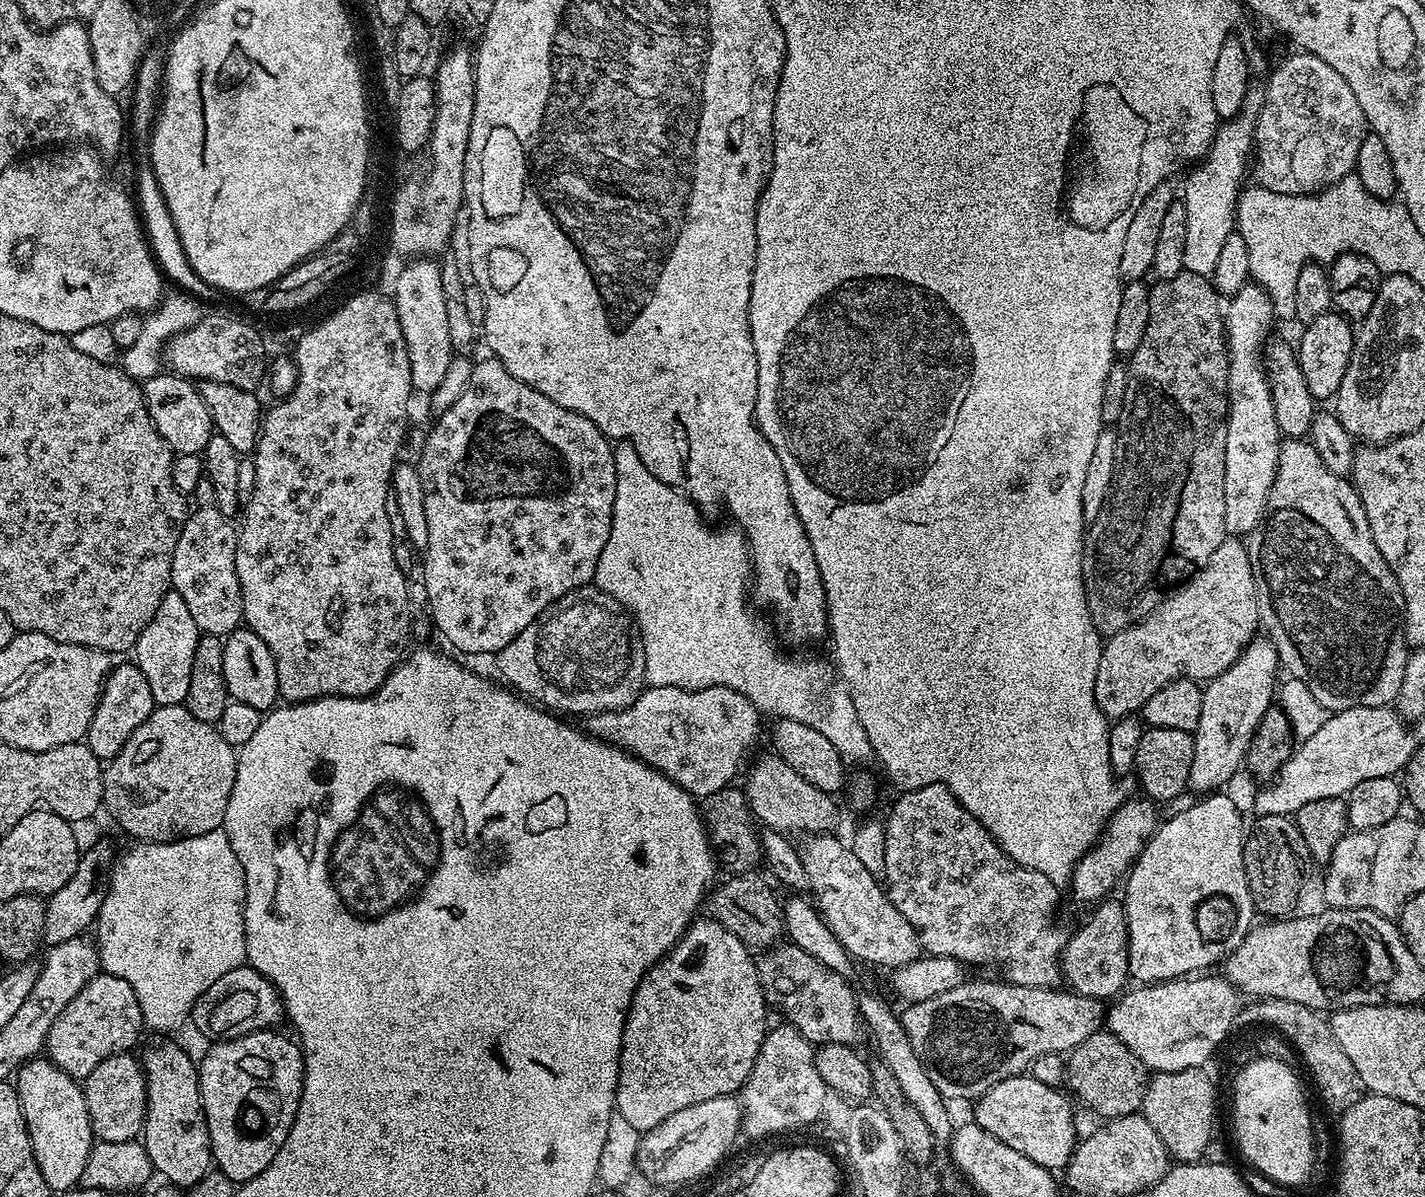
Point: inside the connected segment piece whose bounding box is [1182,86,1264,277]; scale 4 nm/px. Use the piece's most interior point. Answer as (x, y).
(1210, 194)

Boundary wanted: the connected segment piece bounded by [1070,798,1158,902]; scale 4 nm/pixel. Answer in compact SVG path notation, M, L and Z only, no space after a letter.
M1147 798L1140 800L1125 799L1120 809L1108 819L1104 825L1103 833L1099 840L1089 848L1088 853L1083 856L1072 872L1070 889L1076 900L1092 900L1099 902L1109 895L1108 892L1116 883L1119 885L1125 879L1126 873L1140 857L1140 852L1147 844L1149 836L1156 831L1158 819L1156 820L1157 805Z

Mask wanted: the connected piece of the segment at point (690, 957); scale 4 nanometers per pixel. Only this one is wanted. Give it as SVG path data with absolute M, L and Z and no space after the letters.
M711 918L693 919L680 941L665 954L656 965L648 971L640 980L636 993L628 1007L628 1016L624 1020L624 1033L622 1034L622 1046L620 1047L620 1069L618 1070L618 1082L616 1083L616 1112L630 1126L634 1126L643 1134L651 1128L657 1128L662 1121L670 1118L670 1114L678 1114L678 1110L686 1110L686 1106L698 1106L698 1102L710 1102L719 1096L730 1096L739 1093L744 1087L746 1078L750 1078L750 1070L754 1070L754 1062L758 1058L758 1050L762 1050L762 1042L769 1031L768 1012L770 1005L764 998L764 991L758 978L756 960L750 949L742 943L730 930Z

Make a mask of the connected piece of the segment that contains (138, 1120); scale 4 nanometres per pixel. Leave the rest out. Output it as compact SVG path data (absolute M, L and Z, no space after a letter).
M131 1051L119 1052L98 1062L98 1066L94 1066L82 1081L92 1135L99 1142L130 1142L144 1131L148 1086L143 1063L132 1055Z

